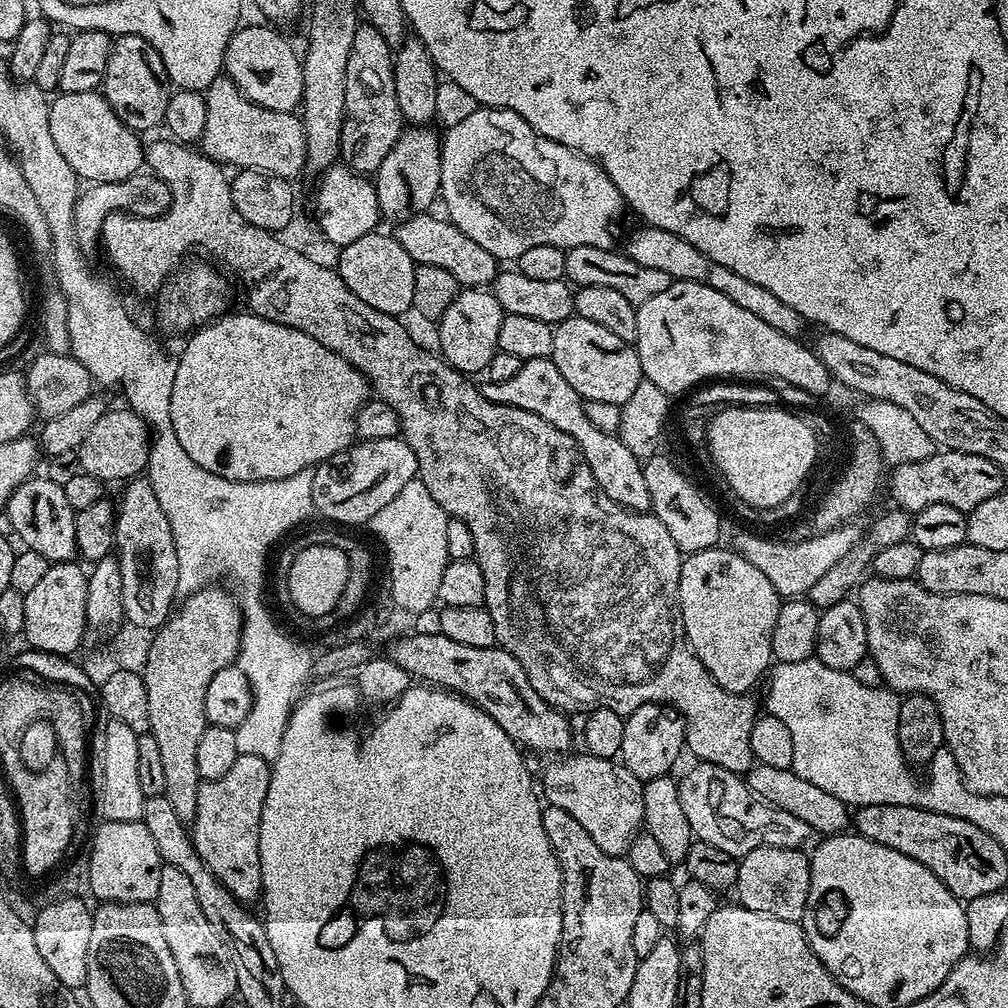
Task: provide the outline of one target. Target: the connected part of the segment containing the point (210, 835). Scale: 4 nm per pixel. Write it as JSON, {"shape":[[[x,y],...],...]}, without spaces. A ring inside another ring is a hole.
{"shape":[[[246,754],[222,778],[205,780],[198,790],[198,808],[190,825],[192,844],[218,882],[241,902],[259,901],[262,896],[260,823],[271,777],[269,761]]]}

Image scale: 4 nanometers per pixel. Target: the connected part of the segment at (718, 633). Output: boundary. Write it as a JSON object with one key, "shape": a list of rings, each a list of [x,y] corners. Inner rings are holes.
{"shape":[[[725,548],[690,552],[681,559],[680,613],[688,645],[714,682],[731,692],[748,694],[773,663],[770,638],[782,598],[762,570],[750,566],[735,550]]]}

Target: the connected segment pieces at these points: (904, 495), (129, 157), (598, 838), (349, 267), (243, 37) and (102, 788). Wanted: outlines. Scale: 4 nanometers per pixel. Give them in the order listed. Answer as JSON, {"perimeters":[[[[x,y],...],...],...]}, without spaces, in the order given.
{"perimeters":[[[[937,450],[928,460],[898,464],[891,469],[892,481],[887,481],[886,488],[892,491],[892,500],[897,509],[909,514],[926,510],[926,506],[945,504],[954,506],[954,510],[965,514],[972,512],[974,506],[986,502],[986,498],[994,498],[1005,491],[1005,469],[998,467],[990,458],[982,458],[978,454],[965,452],[949,452]]],[[[99,91],[95,92],[60,92],[49,103],[50,110],[50,134],[54,137],[62,158],[70,162],[70,166],[76,171],[77,177],[81,181],[91,182],[92,184],[105,184],[106,182],[122,182],[131,180],[137,174],[136,171],[146,164],[146,148],[142,143],[141,137],[127,128],[120,121],[118,114],[114,114],[112,107],[106,102],[106,98]]],[[[587,752],[580,754],[568,754],[552,763],[544,772],[545,788],[542,788],[548,798],[547,803],[560,810],[564,810],[582,828],[586,834],[593,839],[602,850],[611,856],[625,855],[633,838],[639,833],[644,821],[644,803],[642,802],[643,781],[636,775],[626,770],[621,761],[602,758],[591,755]]],[[[377,230],[358,238],[358,242],[350,242],[350,246],[339,249],[340,264],[338,271],[342,282],[355,296],[362,298],[366,306],[374,306],[374,310],[382,310],[382,314],[403,317],[403,312],[411,313],[414,302],[414,274],[417,265],[406,254],[406,250],[396,240],[395,235],[383,236]]],[[[245,23],[237,27],[224,51],[223,71],[234,82],[234,86],[238,86],[238,90],[242,90],[246,98],[250,98],[250,102],[266,106],[266,110],[296,112],[300,108],[304,85],[301,53],[292,49],[291,42],[280,33],[283,31],[267,23],[259,23],[248,25]]],[[[105,715],[90,732],[92,746],[92,788],[100,795],[96,812],[101,821],[134,822],[144,819],[144,795],[138,779],[138,733],[118,718]]]]}

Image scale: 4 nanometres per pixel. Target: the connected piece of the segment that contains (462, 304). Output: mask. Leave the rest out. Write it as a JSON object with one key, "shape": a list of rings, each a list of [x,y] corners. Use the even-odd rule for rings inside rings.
{"shape":[[[464,288],[457,291],[450,306],[440,315],[439,355],[458,372],[473,374],[483,373],[487,369],[490,358],[498,351],[498,326],[502,326],[502,318],[506,313],[492,297],[491,291],[483,288]]]}

